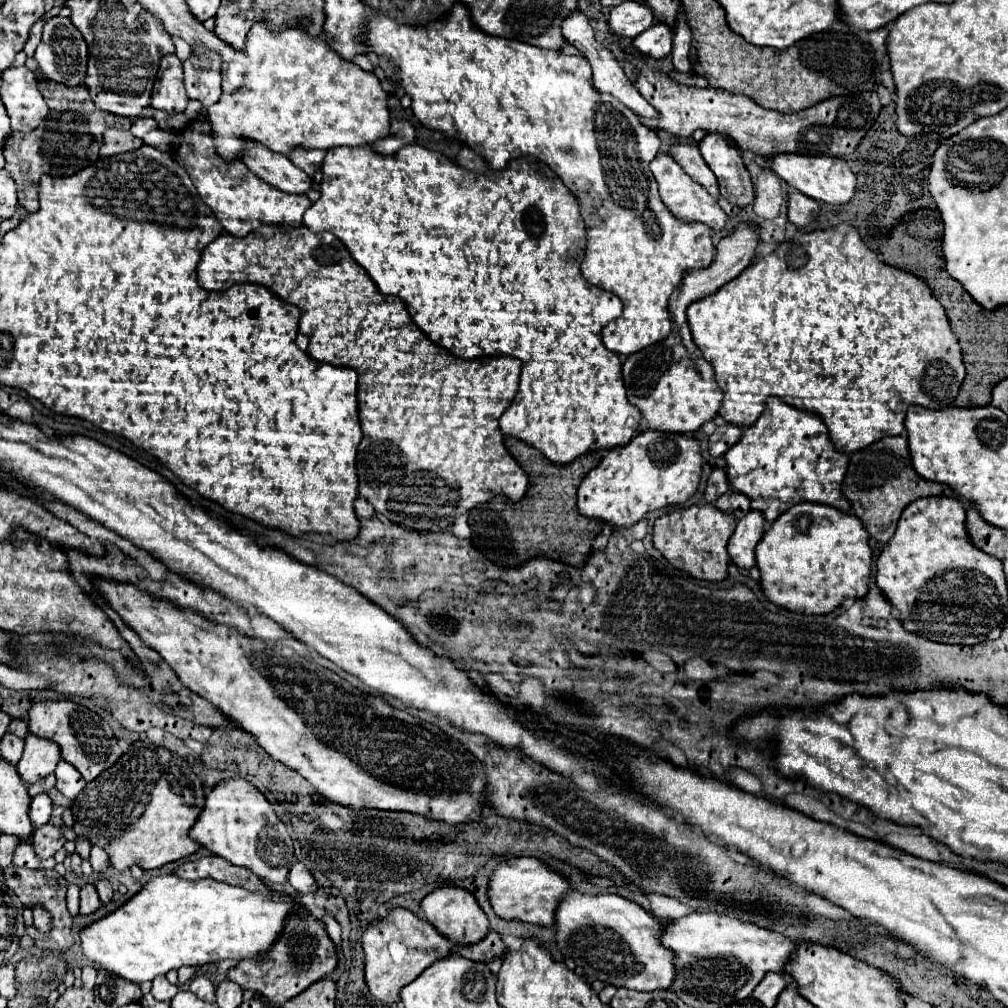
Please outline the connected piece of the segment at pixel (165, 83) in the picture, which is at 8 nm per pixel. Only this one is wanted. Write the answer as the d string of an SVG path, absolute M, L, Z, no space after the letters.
M170 54L160 62L158 90L156 94L152 94L150 106L174 114L174 112L184 112L186 104L188 96L182 82L182 62L174 54Z

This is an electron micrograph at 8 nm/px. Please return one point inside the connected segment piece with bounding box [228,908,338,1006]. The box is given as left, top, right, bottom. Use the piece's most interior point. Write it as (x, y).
(304, 954)

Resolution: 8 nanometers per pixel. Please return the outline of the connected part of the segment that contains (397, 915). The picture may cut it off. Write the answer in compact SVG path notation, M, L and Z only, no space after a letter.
M394 908L386 920L378 920L374 926L364 930L362 948L366 954L366 984L374 998L396 1004L400 990L418 978L428 966L452 954L450 942L434 930L434 926L410 910Z

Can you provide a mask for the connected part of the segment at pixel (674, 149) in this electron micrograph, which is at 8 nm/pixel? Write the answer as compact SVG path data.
M672 144L666 150L680 166L682 170L698 184L702 184L712 196L718 198L718 184L716 184L716 176L712 174L712 170L706 166L698 146L694 144Z

